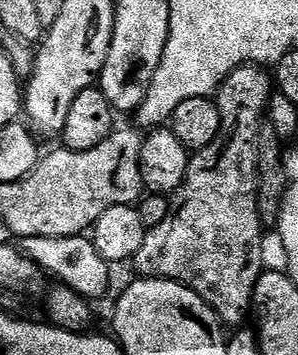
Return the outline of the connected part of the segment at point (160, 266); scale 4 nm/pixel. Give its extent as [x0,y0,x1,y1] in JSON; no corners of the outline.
[131,65,275,325]

